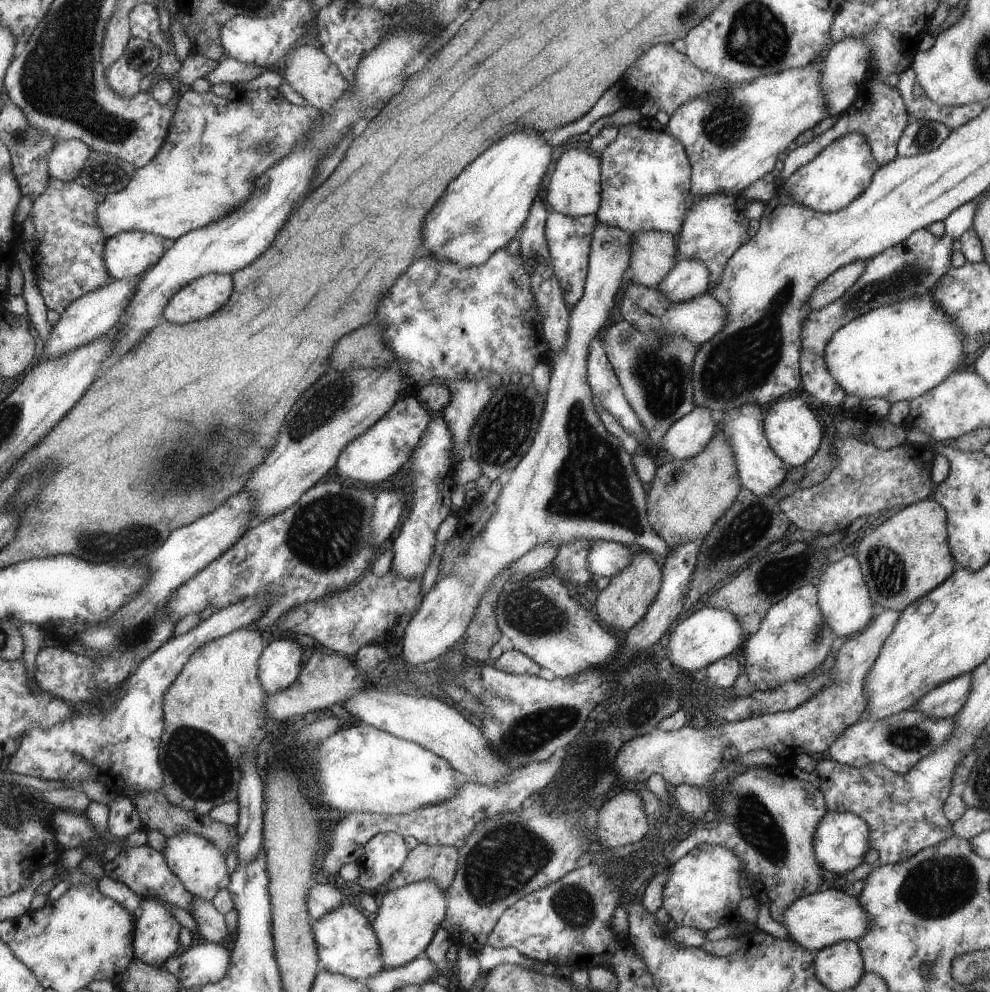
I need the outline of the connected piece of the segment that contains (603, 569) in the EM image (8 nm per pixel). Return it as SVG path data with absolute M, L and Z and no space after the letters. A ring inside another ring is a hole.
M594 541L587 556L591 573L595 577L616 576L631 563L634 550L612 541Z

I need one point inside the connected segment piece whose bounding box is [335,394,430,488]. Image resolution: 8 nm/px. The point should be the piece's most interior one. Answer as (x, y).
(379, 453)

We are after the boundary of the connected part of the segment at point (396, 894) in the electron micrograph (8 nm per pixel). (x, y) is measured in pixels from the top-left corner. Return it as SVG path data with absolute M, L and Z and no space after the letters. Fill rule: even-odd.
M424 879L379 894L379 905L373 924L382 945L386 969L401 967L422 956L434 933L447 916L447 895L435 880Z

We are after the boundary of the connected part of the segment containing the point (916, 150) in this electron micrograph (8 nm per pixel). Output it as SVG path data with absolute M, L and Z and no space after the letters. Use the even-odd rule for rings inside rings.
M912 120L899 140L899 157L912 157L935 149L951 133L951 130L936 121Z

